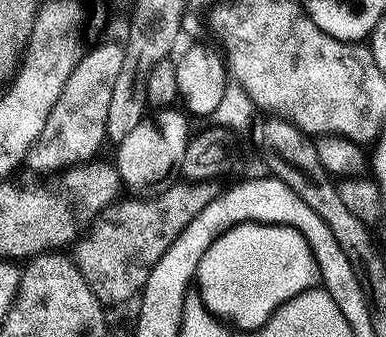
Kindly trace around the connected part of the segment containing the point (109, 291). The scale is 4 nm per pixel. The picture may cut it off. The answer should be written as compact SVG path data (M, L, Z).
M177 181L154 199L128 197L125 203L113 201L76 239L74 262L90 285L94 297L105 305L135 300L141 294L158 261L174 241L214 201L222 190L216 181L191 183Z

